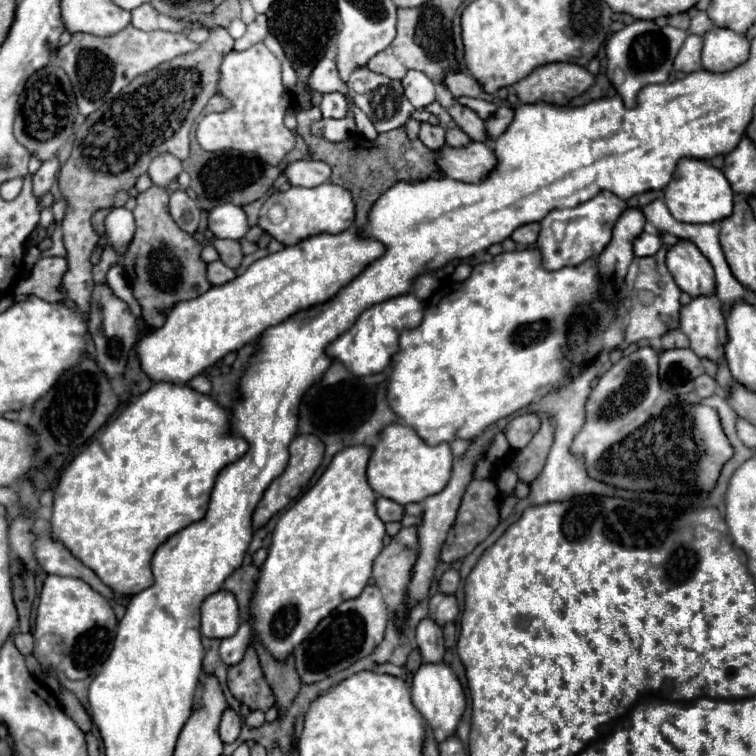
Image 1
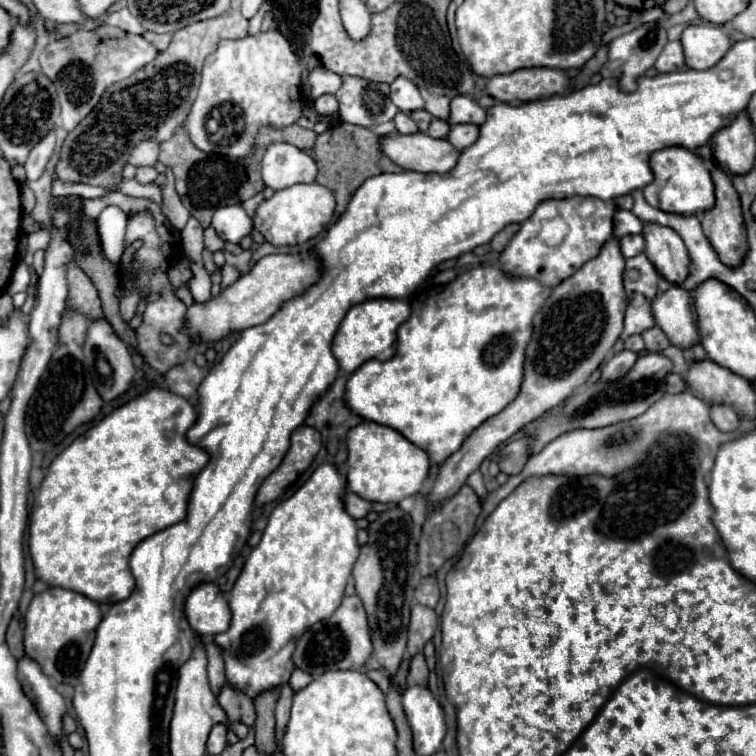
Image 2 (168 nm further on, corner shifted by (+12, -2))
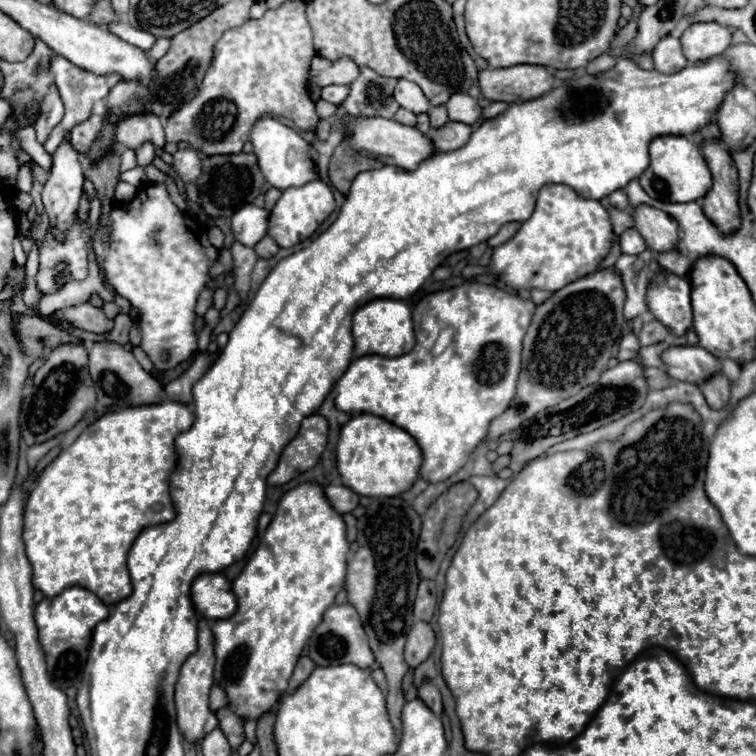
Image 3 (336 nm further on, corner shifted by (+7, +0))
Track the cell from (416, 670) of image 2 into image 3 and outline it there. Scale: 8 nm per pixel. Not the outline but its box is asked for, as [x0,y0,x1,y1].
[419,682,443,716]

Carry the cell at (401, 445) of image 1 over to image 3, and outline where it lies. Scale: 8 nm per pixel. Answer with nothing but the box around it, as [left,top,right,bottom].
[337,414,421,496]

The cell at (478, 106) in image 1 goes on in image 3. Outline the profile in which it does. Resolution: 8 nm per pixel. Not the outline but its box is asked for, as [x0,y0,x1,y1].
[445,92,481,124]

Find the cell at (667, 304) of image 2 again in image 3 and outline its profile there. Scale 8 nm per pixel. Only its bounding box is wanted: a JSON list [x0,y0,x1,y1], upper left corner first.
[647,270,693,336]

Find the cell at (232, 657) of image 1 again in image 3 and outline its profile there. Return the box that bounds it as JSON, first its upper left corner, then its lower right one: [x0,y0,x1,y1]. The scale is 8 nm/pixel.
[209,686,227,712]

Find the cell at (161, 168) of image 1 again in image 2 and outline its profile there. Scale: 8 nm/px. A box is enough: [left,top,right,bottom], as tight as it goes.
[130,142,160,168]

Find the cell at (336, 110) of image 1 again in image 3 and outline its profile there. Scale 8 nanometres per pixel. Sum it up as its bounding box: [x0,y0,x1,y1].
[321,84,349,106]

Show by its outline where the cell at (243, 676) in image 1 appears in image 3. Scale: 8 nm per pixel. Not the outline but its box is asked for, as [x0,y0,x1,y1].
[217,708,245,752]

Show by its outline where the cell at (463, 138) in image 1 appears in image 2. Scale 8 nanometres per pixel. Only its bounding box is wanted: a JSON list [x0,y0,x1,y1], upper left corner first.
[426,118,450,138]

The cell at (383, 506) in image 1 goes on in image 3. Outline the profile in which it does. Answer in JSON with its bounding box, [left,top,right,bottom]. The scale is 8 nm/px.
[323,484,359,514]

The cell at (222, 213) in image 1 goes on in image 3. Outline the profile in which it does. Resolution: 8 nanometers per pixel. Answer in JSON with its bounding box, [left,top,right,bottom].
[231,204,269,246]

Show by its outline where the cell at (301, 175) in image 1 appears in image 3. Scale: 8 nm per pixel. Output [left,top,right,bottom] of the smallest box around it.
[251,118,317,190]

